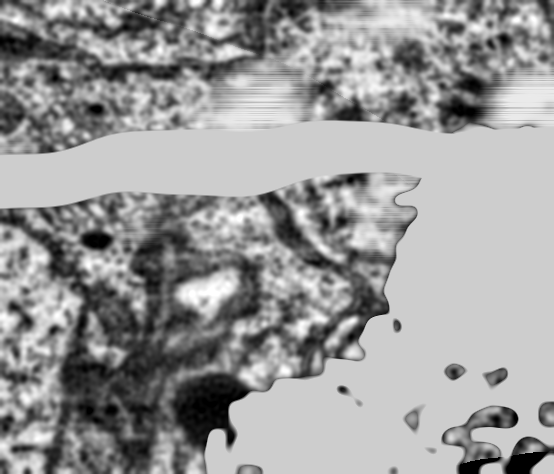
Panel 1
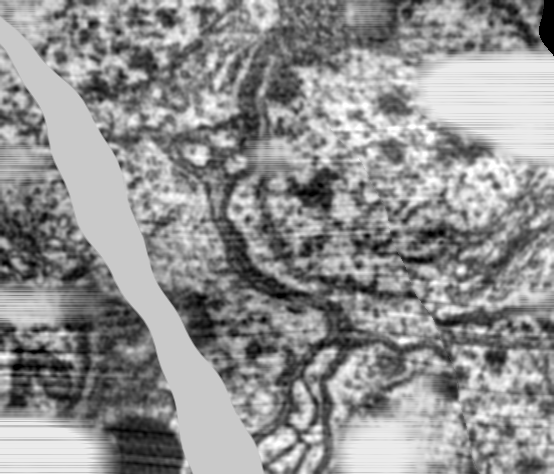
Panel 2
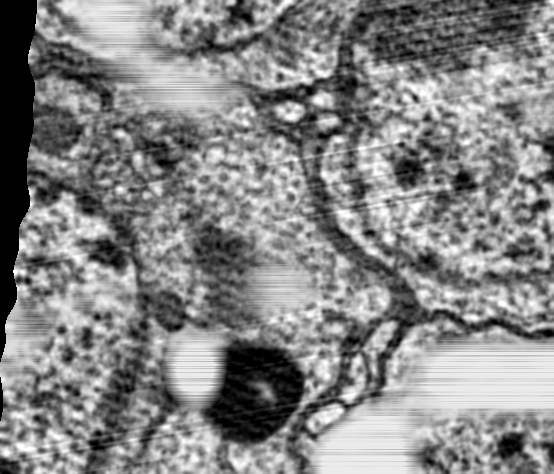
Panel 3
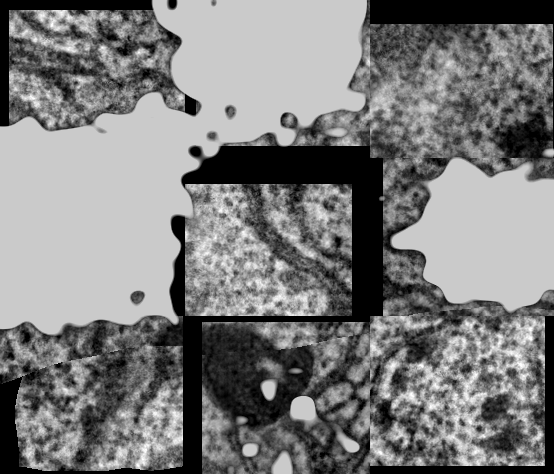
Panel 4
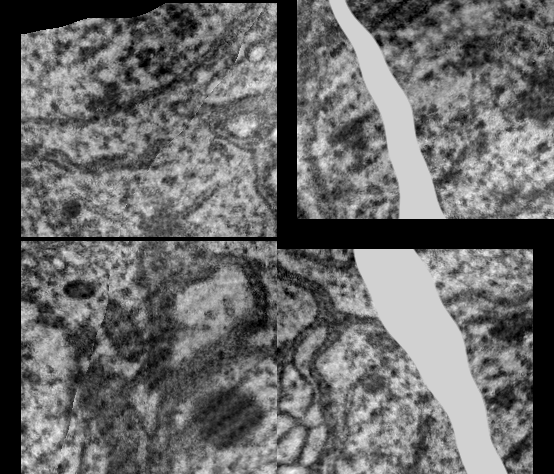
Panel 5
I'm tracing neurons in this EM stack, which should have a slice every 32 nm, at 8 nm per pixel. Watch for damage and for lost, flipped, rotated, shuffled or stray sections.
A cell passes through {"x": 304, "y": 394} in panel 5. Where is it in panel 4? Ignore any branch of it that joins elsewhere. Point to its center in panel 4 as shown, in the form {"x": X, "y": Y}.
{"x": 365, "y": 354}

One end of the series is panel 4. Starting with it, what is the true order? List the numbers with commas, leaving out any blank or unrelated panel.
4, 3, 2, 1, 5

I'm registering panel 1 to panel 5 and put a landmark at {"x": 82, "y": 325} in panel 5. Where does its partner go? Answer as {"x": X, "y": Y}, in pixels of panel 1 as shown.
{"x": 91, "y": 275}

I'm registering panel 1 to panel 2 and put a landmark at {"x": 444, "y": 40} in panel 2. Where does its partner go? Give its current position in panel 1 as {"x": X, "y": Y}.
{"x": 468, "y": 2}

